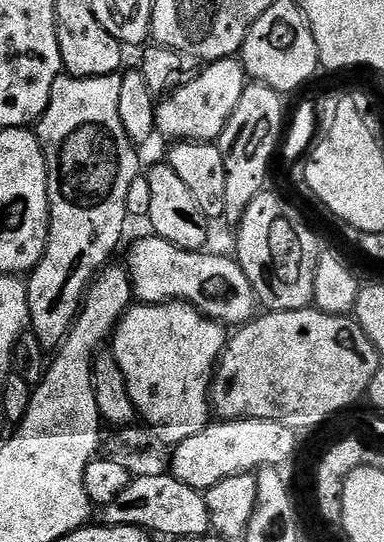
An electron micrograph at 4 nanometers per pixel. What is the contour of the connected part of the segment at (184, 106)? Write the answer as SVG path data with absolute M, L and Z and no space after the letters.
M239 59L213 60L205 63L196 77L185 79L181 88L175 88L156 105L156 130L162 137L169 136L172 142L216 142L219 141L238 98L242 98L246 87L244 65Z

